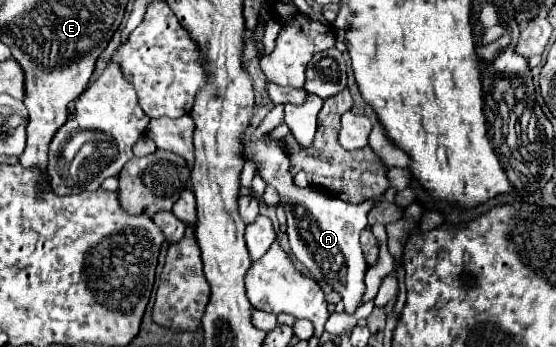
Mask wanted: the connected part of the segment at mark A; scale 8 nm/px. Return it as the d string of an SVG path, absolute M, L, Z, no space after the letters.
M285 123L277 125L269 131L269 139L265 135L247 147L247 153L253 153L253 161L257 171L265 179L267 185L273 185L281 193L281 201L287 209L287 237L291 245L291 253L307 267L309 275L315 279L323 279L329 283L343 299L345 313L355 313L363 291L365 291L365 259L359 247L359 233L367 227L367 213L373 201L365 201L365 205L345 203L333 195L321 195L310 187L300 188L293 185L293 177L289 173L289 157L285 157L285 149L275 141L285 137L289 127Z

